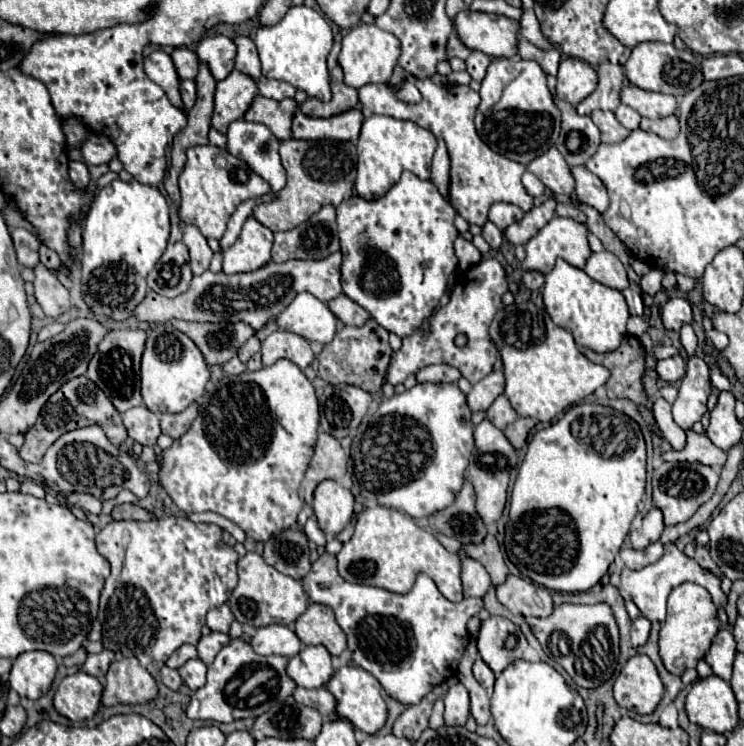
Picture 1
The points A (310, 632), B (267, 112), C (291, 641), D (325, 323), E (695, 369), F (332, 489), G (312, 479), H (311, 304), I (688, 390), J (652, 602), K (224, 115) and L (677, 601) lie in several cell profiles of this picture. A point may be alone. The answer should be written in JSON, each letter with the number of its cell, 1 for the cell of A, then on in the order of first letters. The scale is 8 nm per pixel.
{"A":1,"B":2,"C":3,"D":4,"E":5,"F":6,"G":7,"H":4,"I":5,"J":8,"K":9,"L":10}

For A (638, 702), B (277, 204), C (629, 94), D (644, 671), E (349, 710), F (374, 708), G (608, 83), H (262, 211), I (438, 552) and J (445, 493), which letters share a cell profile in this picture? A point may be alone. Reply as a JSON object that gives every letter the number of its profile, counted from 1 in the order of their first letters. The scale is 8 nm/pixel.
{"A":1,"B":2,"C":3,"D":1,"E":4,"F":4,"G":5,"H":2,"I":6,"J":7}

